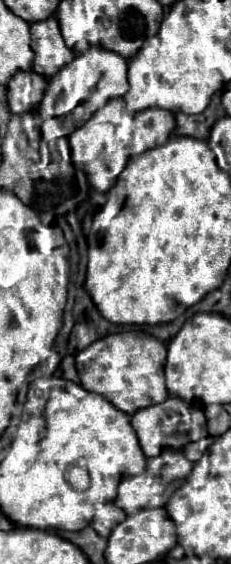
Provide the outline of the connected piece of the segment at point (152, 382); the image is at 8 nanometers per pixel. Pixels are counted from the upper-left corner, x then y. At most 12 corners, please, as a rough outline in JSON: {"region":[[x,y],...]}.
{"region":[[114,333],[78,353],[86,391],[120,411],[162,403],[166,345]]}

